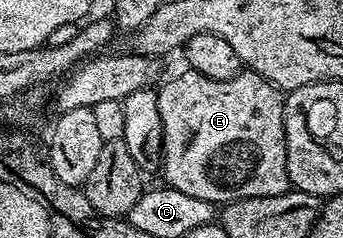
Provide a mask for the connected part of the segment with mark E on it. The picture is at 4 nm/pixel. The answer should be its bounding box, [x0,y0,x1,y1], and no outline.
[158,70,290,206]

